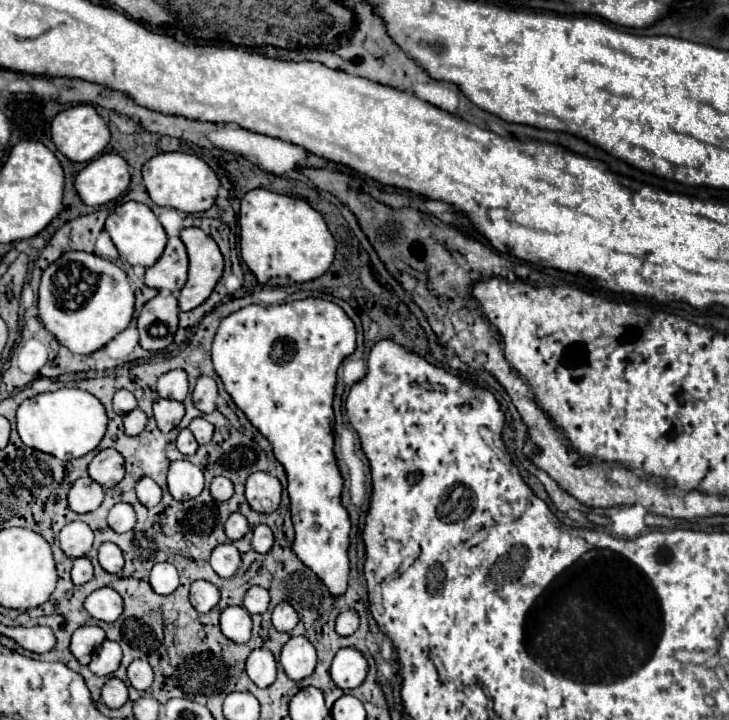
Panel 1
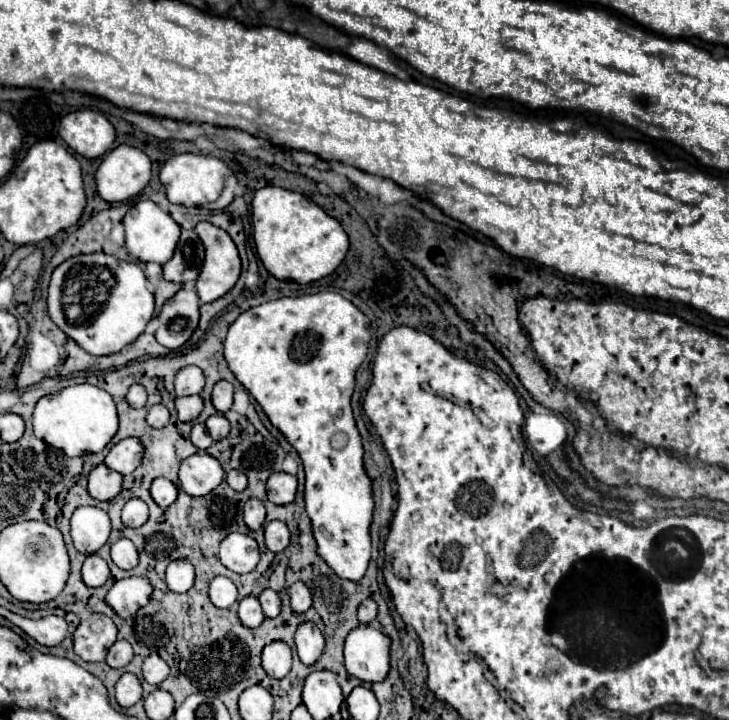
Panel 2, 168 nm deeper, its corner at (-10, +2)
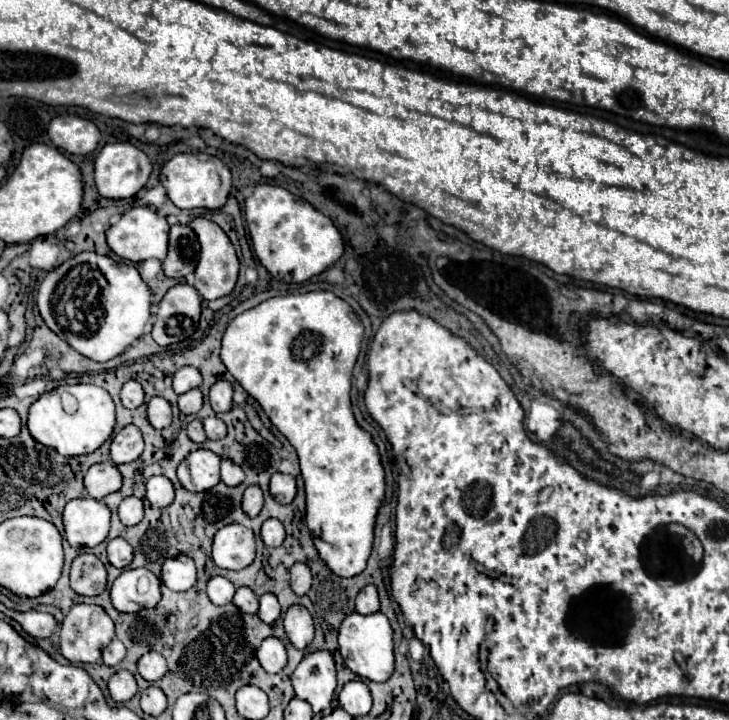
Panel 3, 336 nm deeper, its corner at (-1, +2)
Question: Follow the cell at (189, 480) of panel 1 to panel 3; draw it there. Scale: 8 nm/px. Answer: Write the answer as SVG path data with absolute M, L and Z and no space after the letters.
M206 449L192 451L178 465L178 481L192 493L208 491L220 483L220 457Z

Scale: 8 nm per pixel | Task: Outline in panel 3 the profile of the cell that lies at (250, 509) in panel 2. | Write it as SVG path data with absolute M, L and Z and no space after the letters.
M256 485L248 487L248 489L244 491L244 497L242 497L242 509L244 509L244 513L246 513L248 517L256 517L256 515L260 513L262 505L264 505L262 489L256 487Z

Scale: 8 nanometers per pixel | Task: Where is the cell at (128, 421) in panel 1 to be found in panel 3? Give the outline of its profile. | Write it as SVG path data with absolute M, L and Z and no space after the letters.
M152 397L148 403L148 421L154 429L164 429L172 423L170 403L162 397Z

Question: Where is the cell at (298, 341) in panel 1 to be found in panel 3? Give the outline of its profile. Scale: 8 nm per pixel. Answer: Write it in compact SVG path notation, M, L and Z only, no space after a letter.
M312 291L297 292L277 297L272 297L268 301L262 301L260 305L236 315L230 325L226 327L226 333L222 337L222 351L220 351L220 359L226 365L226 369L230 371L230 375L260 403L260 407L264 409L264 413L268 415L268 419L272 421L272 425L290 441L290 445L296 449L298 453L298 461L300 461L300 473L304 479L304 489L306 489L306 525L310 529L310 535L314 537L314 545L320 553L320 559L340 577L354 577L358 573L362 573L366 569L366 561L368 555L372 551L372 539L374 539L374 521L376 521L376 513L378 507L384 499L384 469L380 465L380 455L376 445L372 443L372 437L356 423L352 409L350 409L350 377L352 377L352 367L358 359L360 353L360 343L362 343L362 335L364 335L364 327L362 321L358 319L358 315L352 311L352 307L336 297L330 291Z

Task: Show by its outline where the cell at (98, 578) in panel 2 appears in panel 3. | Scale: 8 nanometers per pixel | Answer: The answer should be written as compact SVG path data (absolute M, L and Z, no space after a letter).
M90 553L78 555L70 569L70 585L78 595L98 595L106 589L106 567Z

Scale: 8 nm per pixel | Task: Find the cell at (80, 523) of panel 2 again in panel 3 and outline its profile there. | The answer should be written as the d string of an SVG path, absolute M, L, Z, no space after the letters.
M90 497L72 499L64 507L64 529L74 549L92 549L108 535L110 509Z

